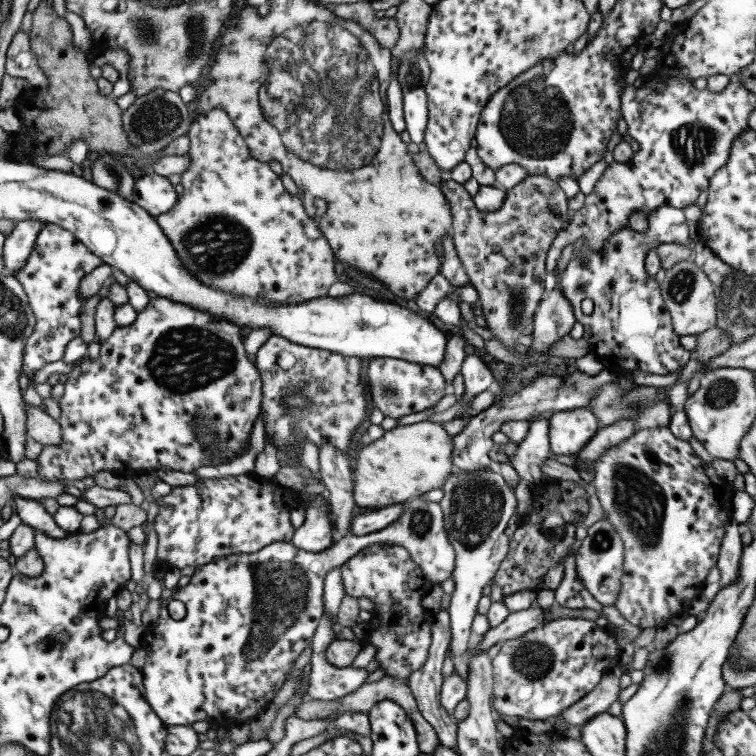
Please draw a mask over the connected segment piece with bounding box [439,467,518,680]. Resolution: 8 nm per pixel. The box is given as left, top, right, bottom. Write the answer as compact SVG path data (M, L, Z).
M486 467L478 471L460 471L455 469L441 487L444 491L442 501L439 503L444 515L444 528L448 534L448 540L455 550L455 566L453 578L455 590L451 594L451 603L447 608L450 619L450 646L448 652L453 656L455 670L464 680L468 679L468 656L466 651L473 642L471 626L473 618L477 614L477 606L482 598L482 588L491 582L491 579L500 568L501 562L506 558L510 550L510 537L506 535L506 526L510 518L517 512L518 502L512 489L502 477L496 467Z

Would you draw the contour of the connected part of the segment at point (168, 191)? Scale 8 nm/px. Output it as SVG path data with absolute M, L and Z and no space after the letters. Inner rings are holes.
M150 171L135 179L131 199L153 217L157 217L168 212L176 204L178 194L165 176Z

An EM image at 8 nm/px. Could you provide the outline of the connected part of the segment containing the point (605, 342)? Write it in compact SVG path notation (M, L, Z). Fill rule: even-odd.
M673 206L656 208L656 210L649 212L649 214L647 215L647 220L648 230L644 233L634 232L634 230L630 227L619 229L619 232L609 239L607 247L602 253L594 253L592 250L590 250L590 247L583 246L577 258L572 259L570 262L568 262L568 266L566 266L566 269L560 276L559 280L563 296L569 298L569 303L573 305L574 315L576 315L576 321L584 325L583 337L584 340L588 341L588 344L590 344L590 353L594 353L594 356L596 356L596 358L598 358L598 360L602 362L605 370L608 370L610 373L614 373L617 375L624 375L629 371L631 371L632 373L634 371L642 371L648 374L668 375L678 371L680 367L684 367L691 358L691 351L684 349L684 347L680 345L680 336L678 336L678 333L676 333L676 331L674 331L673 329L671 314L670 312L667 312L666 306L664 305L662 292L659 288L659 282L654 277L648 275L647 271L645 270L645 261L647 255L649 254L650 250L653 250L653 248L657 248L658 246L661 246L665 243L682 243L684 247L694 248L695 244L693 244L692 236L690 236L690 228L688 228L686 217L684 217L684 211L682 211L681 208L676 208ZM581 258L584 258L587 261L586 267L581 266ZM587 298L592 300L592 302L594 303L594 310L592 310L592 314L584 314L584 312L582 312L582 301L586 300Z

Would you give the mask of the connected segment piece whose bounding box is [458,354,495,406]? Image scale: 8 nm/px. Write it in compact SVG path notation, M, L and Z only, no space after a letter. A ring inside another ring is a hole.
M465 355L460 377L465 387L464 395L458 397L466 406L470 404L472 396L478 396L490 388L490 384L495 380L495 374L488 368L488 365L479 356Z

